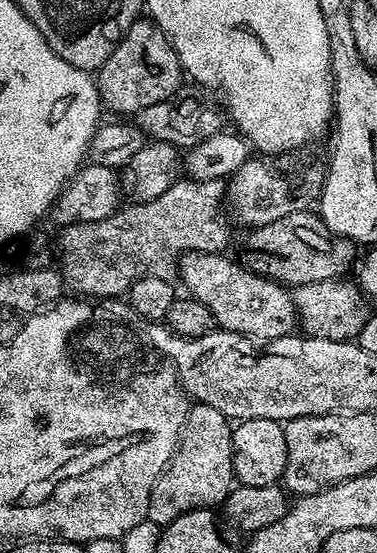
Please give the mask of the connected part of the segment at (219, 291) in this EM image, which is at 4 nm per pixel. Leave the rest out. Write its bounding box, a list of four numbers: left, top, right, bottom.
[178,251,298,341]

